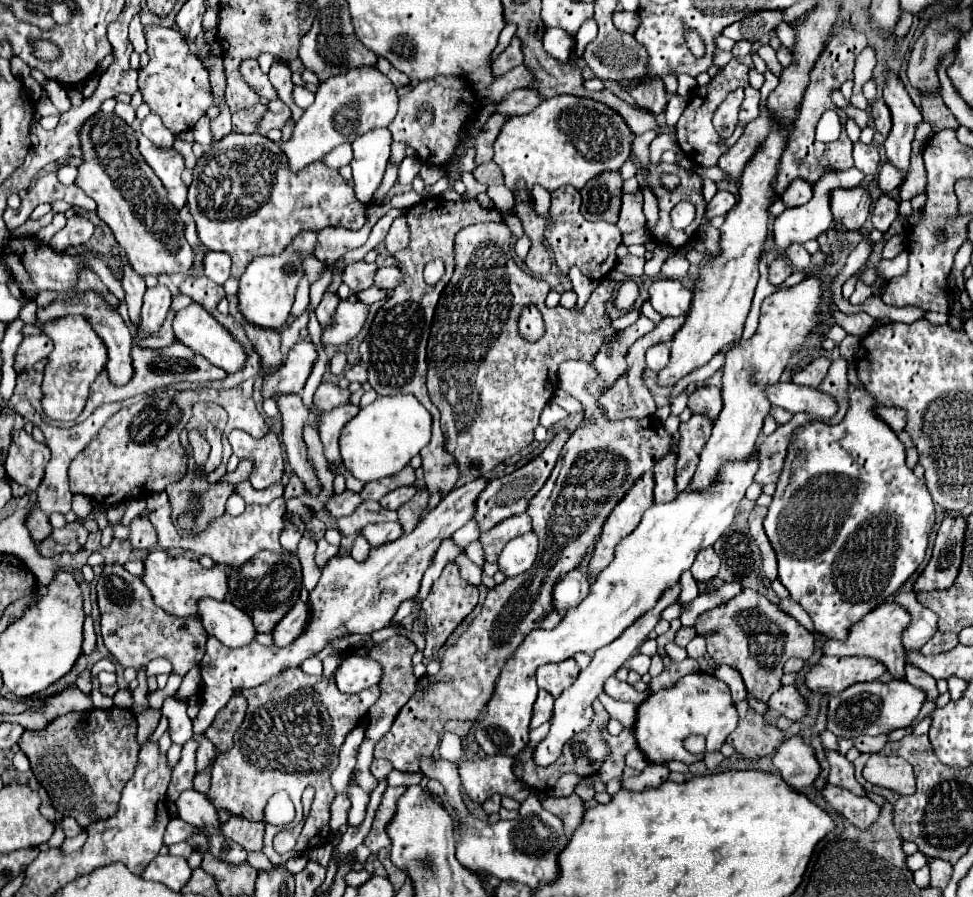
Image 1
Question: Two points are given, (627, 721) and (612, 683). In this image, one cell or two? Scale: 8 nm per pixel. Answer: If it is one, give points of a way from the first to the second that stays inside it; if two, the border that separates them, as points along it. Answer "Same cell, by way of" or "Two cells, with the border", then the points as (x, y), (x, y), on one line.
Two cells, with the border (603, 692), (606, 692), (610, 697), (613, 697), (618, 701), (633, 701), (637, 706)

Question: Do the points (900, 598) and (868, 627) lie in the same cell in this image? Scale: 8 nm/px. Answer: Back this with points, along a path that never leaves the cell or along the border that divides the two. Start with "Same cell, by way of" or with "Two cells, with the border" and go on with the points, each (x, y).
Two cells, with the border (890, 599), (904, 607), (911, 617), (910, 626), (904, 629), (902, 633), (902, 643), (905, 649)

